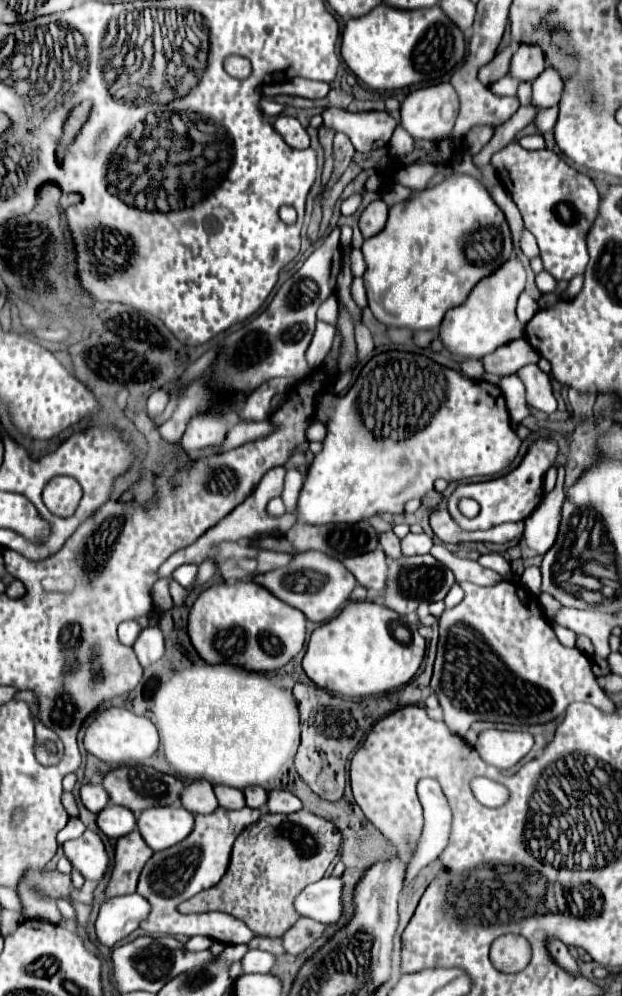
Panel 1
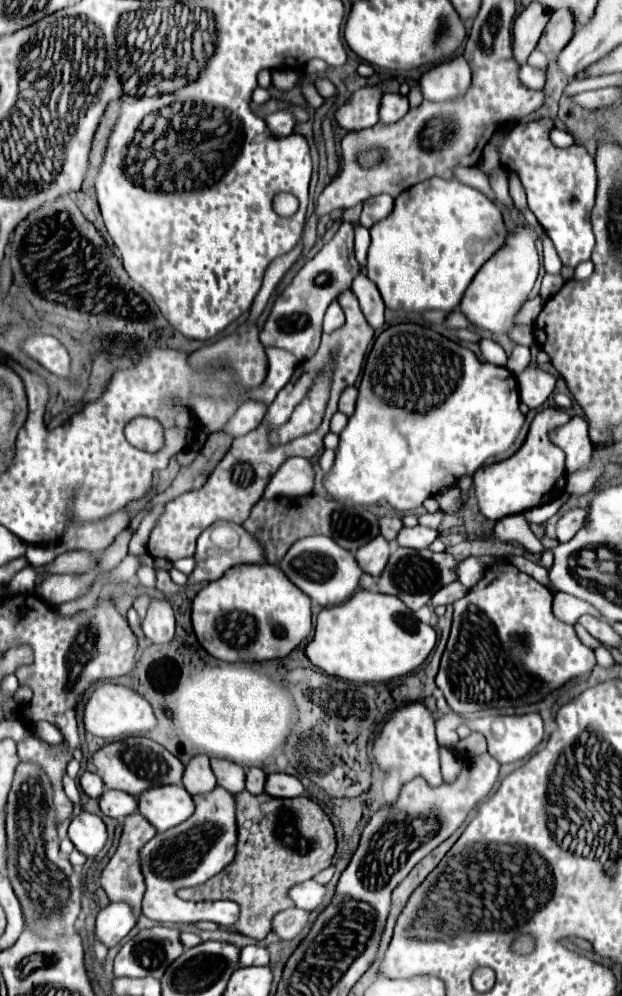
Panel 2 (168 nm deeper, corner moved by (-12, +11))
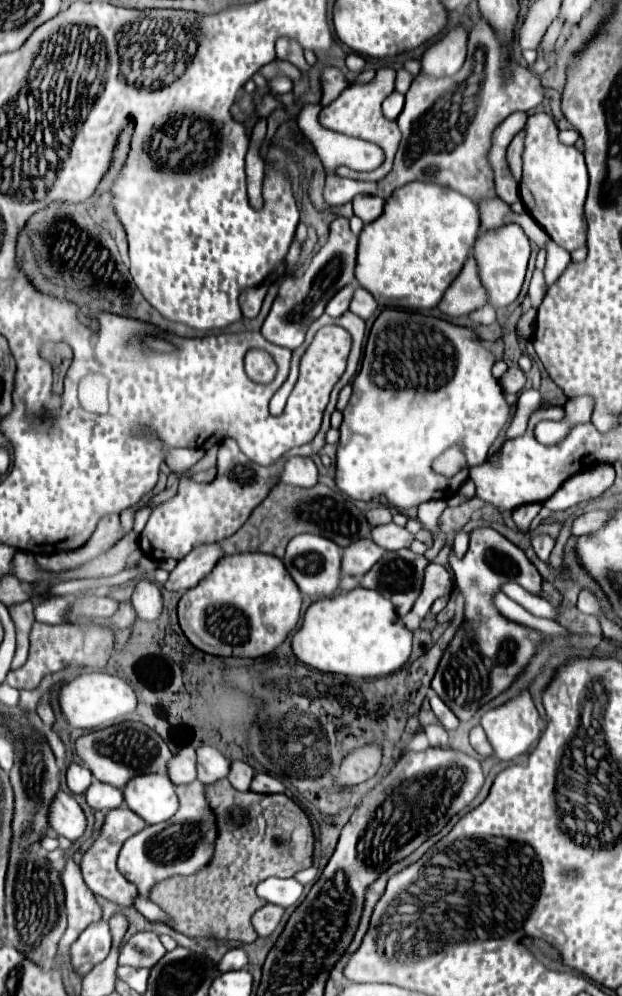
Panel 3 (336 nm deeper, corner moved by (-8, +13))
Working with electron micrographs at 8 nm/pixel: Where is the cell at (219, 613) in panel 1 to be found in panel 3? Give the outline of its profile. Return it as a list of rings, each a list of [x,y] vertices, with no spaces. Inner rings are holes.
[[[242,553],[242,555],[226,555],[216,563],[216,569],[200,581],[200,585],[188,589],[178,603],[178,619],[188,641],[210,655],[218,657],[262,657],[272,653],[290,631],[296,629],[302,609],[300,589],[294,585],[294,579],[288,577],[282,561],[264,553]]]

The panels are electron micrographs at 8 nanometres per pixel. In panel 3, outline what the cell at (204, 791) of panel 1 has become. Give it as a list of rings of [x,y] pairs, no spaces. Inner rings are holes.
[[[184,747],[178,755],[172,757],[172,765],[168,767],[168,777],[174,785],[192,783],[192,781],[198,779],[194,747]]]

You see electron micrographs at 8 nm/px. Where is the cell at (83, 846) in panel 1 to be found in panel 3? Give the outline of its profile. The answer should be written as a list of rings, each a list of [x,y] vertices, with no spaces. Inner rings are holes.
[[[60,791],[60,797],[56,797],[56,805],[52,805],[50,821],[52,829],[70,841],[80,839],[88,825],[82,807],[64,791]]]

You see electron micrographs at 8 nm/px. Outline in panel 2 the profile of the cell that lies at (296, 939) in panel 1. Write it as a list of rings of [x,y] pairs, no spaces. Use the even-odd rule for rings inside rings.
[[[298,907],[284,909],[272,919],[272,931],[280,939],[292,939],[300,933],[306,921],[308,921],[308,911],[300,911]]]

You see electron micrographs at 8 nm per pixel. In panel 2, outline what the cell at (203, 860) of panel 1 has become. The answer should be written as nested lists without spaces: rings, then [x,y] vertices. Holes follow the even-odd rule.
[[[216,787],[208,795],[194,795],[194,813],[180,825],[156,833],[140,849],[140,869],[146,883],[146,893],[142,901],[142,913],[154,921],[170,923],[196,923],[212,921],[220,927],[232,929],[240,907],[232,901],[212,901],[212,903],[188,903],[176,897],[176,889],[194,887],[216,873],[220,873],[236,853],[236,801],[234,795]]]

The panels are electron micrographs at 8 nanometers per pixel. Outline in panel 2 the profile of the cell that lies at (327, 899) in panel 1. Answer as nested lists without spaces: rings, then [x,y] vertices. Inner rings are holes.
[[[308,879],[304,883],[298,883],[292,887],[292,891],[288,891],[288,897],[292,899],[292,903],[300,909],[306,911],[314,911],[314,909],[322,909],[328,903],[328,893],[326,893],[326,885],[316,883],[314,879]]]

